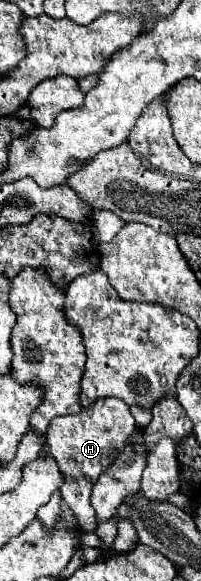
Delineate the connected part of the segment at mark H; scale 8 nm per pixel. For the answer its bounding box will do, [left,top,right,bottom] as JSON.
[45,397,135,533]

